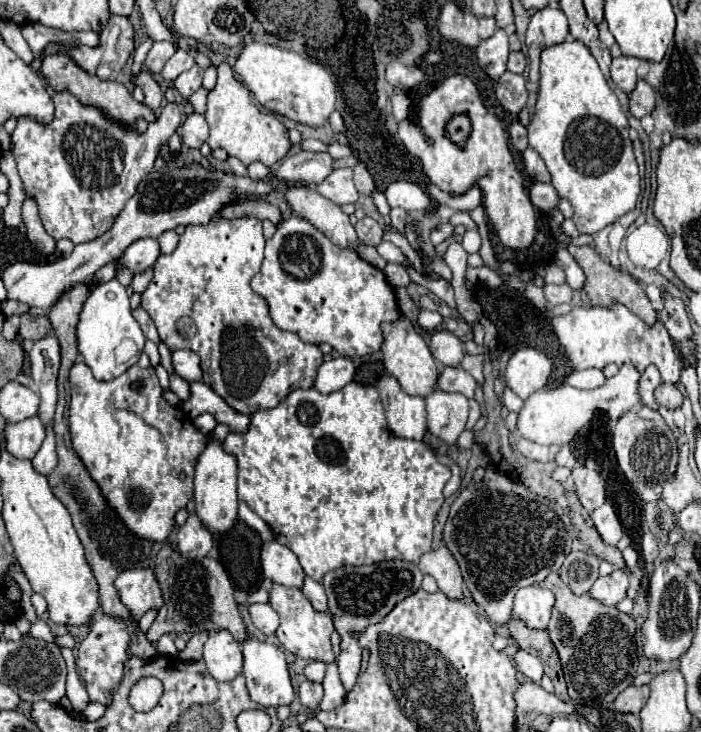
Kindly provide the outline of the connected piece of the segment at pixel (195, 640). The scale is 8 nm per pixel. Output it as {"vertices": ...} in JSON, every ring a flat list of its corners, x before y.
{"vertices":[[206,631,194,633,188,641,186,641,186,649,178,653,178,658,182,661,194,661,194,659,202,659,202,647,208,639]]}

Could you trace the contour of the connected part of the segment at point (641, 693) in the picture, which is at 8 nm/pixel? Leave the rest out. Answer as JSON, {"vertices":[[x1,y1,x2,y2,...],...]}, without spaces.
{"vertices":[[642,685,642,687,626,687,614,701,612,701,612,711,620,711,620,713,640,713,640,709,646,705,650,687]]}

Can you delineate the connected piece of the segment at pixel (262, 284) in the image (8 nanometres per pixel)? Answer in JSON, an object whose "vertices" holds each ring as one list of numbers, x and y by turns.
{"vertices":[[298,215,282,221,274,237,266,241,264,263,260,273,252,279,252,289,268,301,270,315,280,329,296,333,306,343,328,343,344,357,364,357,380,351,384,343,382,323,394,323,400,317,396,291,386,281,386,275,360,259,356,251,334,245,324,233]]}

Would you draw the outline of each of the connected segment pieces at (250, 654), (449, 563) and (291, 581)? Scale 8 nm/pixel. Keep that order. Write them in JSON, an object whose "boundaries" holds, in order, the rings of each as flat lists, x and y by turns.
{"boundaries":[[[252,637,242,643,242,649,244,649,244,671,242,673,246,677,250,699,254,699,258,705,264,705,264,707,290,705,294,699,294,689,290,683,284,651,272,643,260,643]],[[446,545,422,555,418,567,424,575,432,575,436,579,440,591,448,599,464,597,464,581,460,575,460,567,456,559,450,555,450,551,446,551]],[[278,541,264,543,260,561,264,577,284,587,302,587,304,569,298,563,298,557,286,545,280,545]]]}

